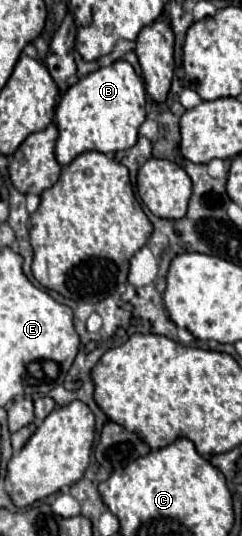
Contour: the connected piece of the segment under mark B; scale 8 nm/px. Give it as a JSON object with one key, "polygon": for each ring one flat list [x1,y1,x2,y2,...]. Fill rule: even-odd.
{"polygon":[[125,59,101,67,79,79,61,97,59,109,55,113,59,129,59,139,55,147,57,161,61,165,67,165,85,151,117,153,133,147,139,137,139,127,145,121,145,103,147,93,143,79]]}

